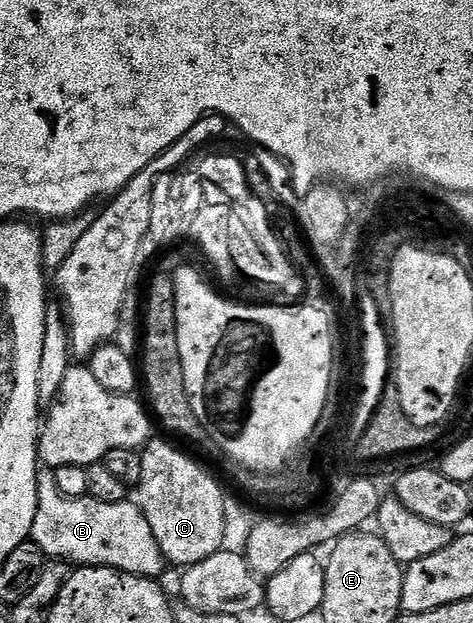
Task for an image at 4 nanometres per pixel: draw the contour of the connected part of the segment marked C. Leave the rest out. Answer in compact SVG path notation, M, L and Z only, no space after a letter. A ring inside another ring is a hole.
M156 438L150 439L140 451L141 478L137 485L137 503L147 517L166 561L188 568L222 549L227 494L189 455Z

